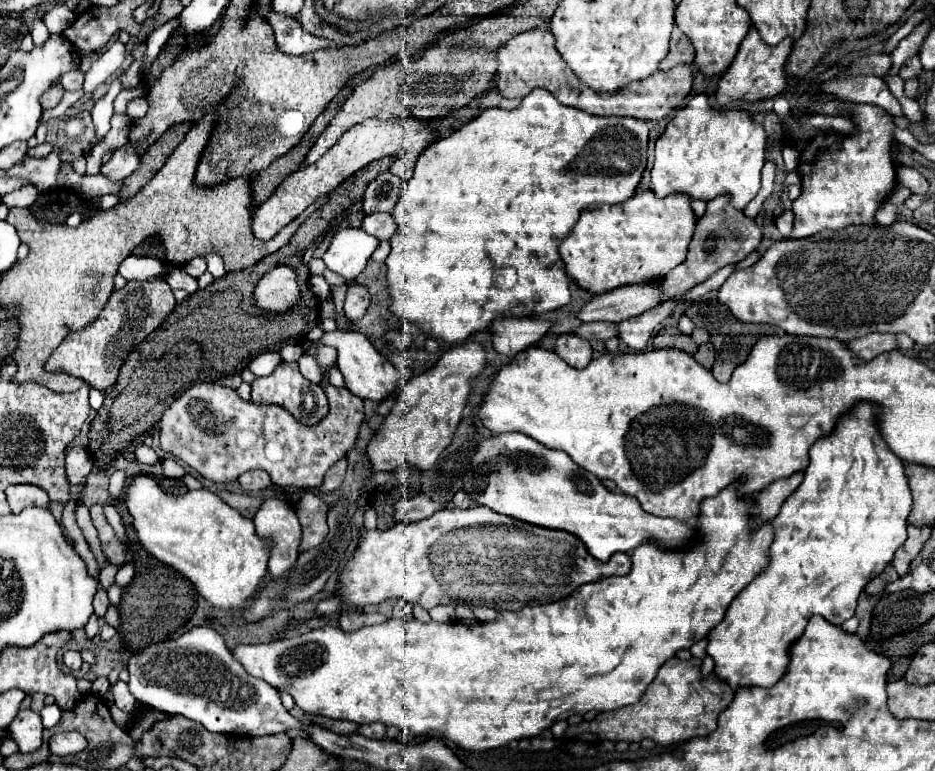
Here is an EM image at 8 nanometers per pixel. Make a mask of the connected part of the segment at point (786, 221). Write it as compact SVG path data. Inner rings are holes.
M785 210L785 212L777 218L775 226L777 226L777 230L781 232L781 236L787 238L787 236L791 234L791 230L793 230L793 212L791 212L791 210Z

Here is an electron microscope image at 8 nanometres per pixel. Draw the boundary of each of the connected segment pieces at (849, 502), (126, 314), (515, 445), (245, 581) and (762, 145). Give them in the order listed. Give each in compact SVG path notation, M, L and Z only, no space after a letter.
M859 402L855 404L849 412L845 412L831 434L827 434L825 438L819 438L813 448L811 448L811 460L809 460L809 466L805 468L805 478L801 482L801 486L785 500L785 504L781 506L781 512L775 516L773 520L773 526L775 526L775 540L769 548L769 566L745 588L741 590L741 594L737 594L737 598L733 600L733 604L729 606L725 618L709 632L709 646L707 646L707 654L713 656L715 660L715 674L719 674L719 678L723 678L725 682L729 682L729 686L735 690L739 686L773 686L787 670L787 664L789 664L789 646L803 634L805 630L805 624L807 620L813 616L813 614L819 614L823 618L827 618L831 624L835 626L841 626L847 618L853 616L855 612L855 606L857 606L857 598L861 594L861 590L867 586L867 582L871 578L875 578L891 560L893 560L893 554L895 550L907 540L907 516L911 512L911 490L909 490L909 482L905 478L905 466L903 462L889 450L881 430L879 430L879 406L873 404L873 402Z
M163 278L127 282L121 290L115 290L111 294L101 314L89 326L75 330L73 334L69 334L69 338L65 338L65 342L61 342L61 346L47 360L45 368L49 372L63 370L67 374L83 378L93 388L107 390L115 384L119 368L127 354L163 322L163 318L173 310L173 306L173 290Z
M517 432L495 434L477 446L477 454L473 456L473 468L469 474L465 474L463 488L477 504L485 504L499 514L507 514L511 518L535 526L567 530L575 534L585 542L587 550L601 562L607 562L615 552L631 552L633 548L637 548L641 542L649 538L655 538L661 546L667 548L681 548L689 544L689 540L693 538L693 526L689 526L687 522L679 522L673 518L657 518L653 514L647 514L645 510L641 510L637 498L609 492L599 478L595 478L587 470L581 470L565 452L549 450L539 442L535 442L533 438Z
M137 474L129 478L129 484L125 488L125 500L129 514L133 516L133 528L139 536L139 542L143 550L147 550L151 556L161 560L167 566L173 566L179 570L185 578L189 578L197 592L215 608L237 612L249 608L249 602L257 594L257 590L263 584L263 578L267 574L267 564L271 556L271 542L261 538L255 532L255 524L251 518L241 516L235 508L225 504L217 494L209 490L197 490L197 492L185 492L183 496L167 494L153 476L149 474Z
M695 94L685 108L677 110L665 132L657 138L655 164L651 170L651 190L659 198L665 198L673 192L685 192L691 198L703 200L711 200L719 194L731 194L739 202L735 208L743 210L761 188L761 168L765 164L765 154L767 132L763 124L757 124L747 110L715 110L709 106L707 94Z

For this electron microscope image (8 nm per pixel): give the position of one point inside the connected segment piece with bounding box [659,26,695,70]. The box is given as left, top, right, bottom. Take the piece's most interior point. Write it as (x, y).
(681, 50)

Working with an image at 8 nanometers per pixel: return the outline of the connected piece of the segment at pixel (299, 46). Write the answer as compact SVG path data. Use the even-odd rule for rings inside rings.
M269 12L267 20L275 30L277 46L287 54L299 56L299 54L309 54L329 46L329 40L313 38L313 34L301 30L301 22L297 22L297 18L285 18L283 14Z

